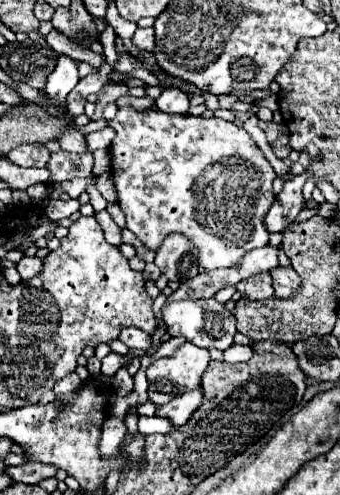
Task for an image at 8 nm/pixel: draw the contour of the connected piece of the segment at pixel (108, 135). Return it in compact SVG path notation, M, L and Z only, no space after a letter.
M105 127L105 129L99 129L95 133L89 133L87 135L87 143L89 143L89 151L95 151L95 149L107 149L111 145L115 137L115 131L113 127Z

